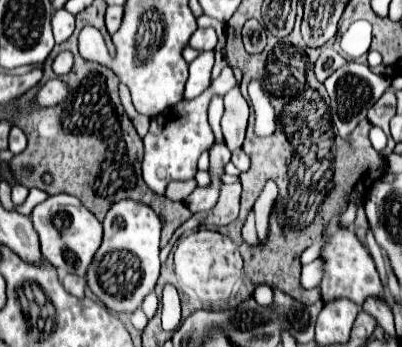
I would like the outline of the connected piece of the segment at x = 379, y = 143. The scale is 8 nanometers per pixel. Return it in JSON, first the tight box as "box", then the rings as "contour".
{"box":[370,125,386,152],"contour":[[[375,125],[372,127],[372,133],[370,133],[370,141],[372,141],[374,149],[379,152],[386,147],[386,135],[380,127]]]}

